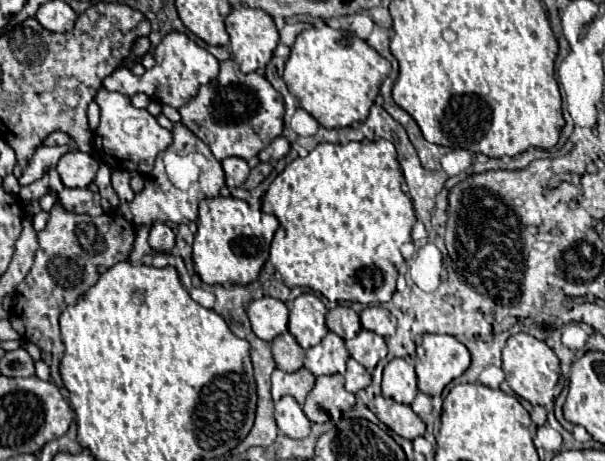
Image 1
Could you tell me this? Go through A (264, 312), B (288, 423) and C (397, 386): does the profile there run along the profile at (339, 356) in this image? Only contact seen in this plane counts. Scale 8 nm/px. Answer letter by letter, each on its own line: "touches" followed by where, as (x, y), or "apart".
A: apart
B: apart
C: apart

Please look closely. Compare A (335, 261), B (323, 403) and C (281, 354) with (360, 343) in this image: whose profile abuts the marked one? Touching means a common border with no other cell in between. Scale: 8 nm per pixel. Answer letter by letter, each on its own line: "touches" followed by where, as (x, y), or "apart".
A: apart
B: apart
C: apart

